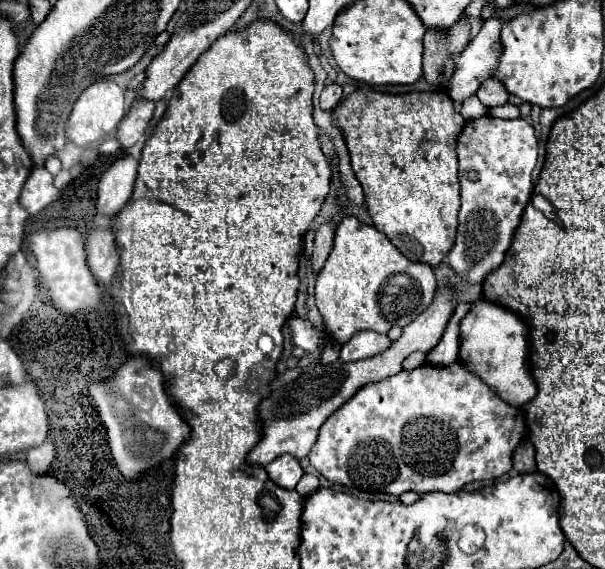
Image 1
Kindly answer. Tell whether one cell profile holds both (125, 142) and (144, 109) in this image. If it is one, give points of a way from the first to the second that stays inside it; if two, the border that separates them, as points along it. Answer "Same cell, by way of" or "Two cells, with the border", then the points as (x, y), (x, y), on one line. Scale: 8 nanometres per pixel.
Same cell, by way of (132, 120)

